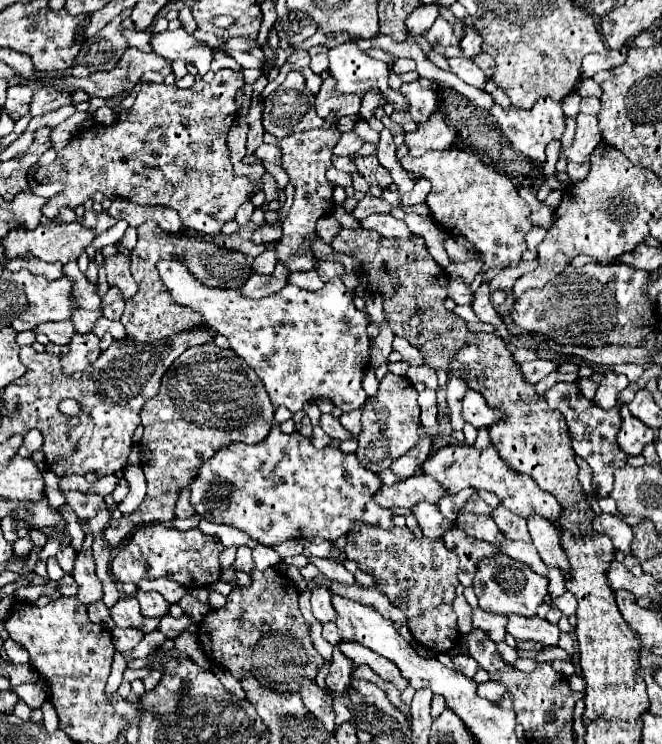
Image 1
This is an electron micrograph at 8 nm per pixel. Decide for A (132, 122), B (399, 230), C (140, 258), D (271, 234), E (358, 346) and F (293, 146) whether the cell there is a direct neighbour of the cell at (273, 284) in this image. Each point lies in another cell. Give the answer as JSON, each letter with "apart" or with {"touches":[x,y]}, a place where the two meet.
{"A":"apart","B":"apart","C":{"touches":[246,281]},"D":"apart","E":{"touches":[264,296]},"F":{"touches":[286,265]}}

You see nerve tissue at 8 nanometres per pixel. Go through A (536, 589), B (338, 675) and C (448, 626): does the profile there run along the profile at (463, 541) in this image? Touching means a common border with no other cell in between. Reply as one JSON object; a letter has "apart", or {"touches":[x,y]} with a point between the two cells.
{"A":{"touches":[478,564]},"B":"apart","C":{"touches":[455,554]}}

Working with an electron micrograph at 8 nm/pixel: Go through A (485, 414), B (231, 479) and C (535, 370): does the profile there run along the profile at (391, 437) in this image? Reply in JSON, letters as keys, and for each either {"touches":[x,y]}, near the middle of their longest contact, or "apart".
{"A":"apart","B":{"touches":[363,465]},"C":"apart"}

